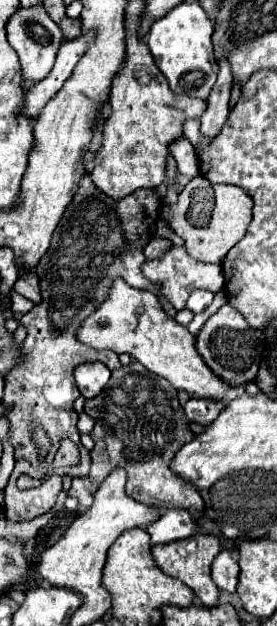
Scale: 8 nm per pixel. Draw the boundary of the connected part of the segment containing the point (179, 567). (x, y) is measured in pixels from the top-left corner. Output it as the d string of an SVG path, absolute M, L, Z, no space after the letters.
M196 534L182 540L182 542L178 540L178 542L168 542L168 544L156 544L156 546L152 548L152 554L154 554L154 558L156 558L158 568L162 568L168 576L178 578L178 580L182 580L188 588L192 588L194 594L200 598L200 602L202 602L204 606L216 606L216 604L218 604L220 590L218 590L218 586L214 584L212 576L210 576L210 564L212 564L212 560L216 558L216 554L220 552L220 542L218 542L218 538L212 536L212 534Z

